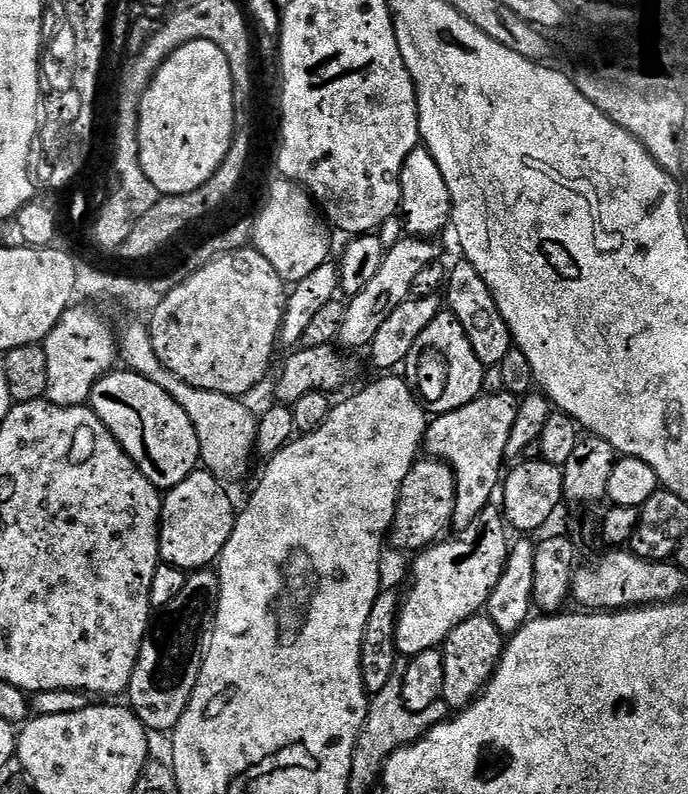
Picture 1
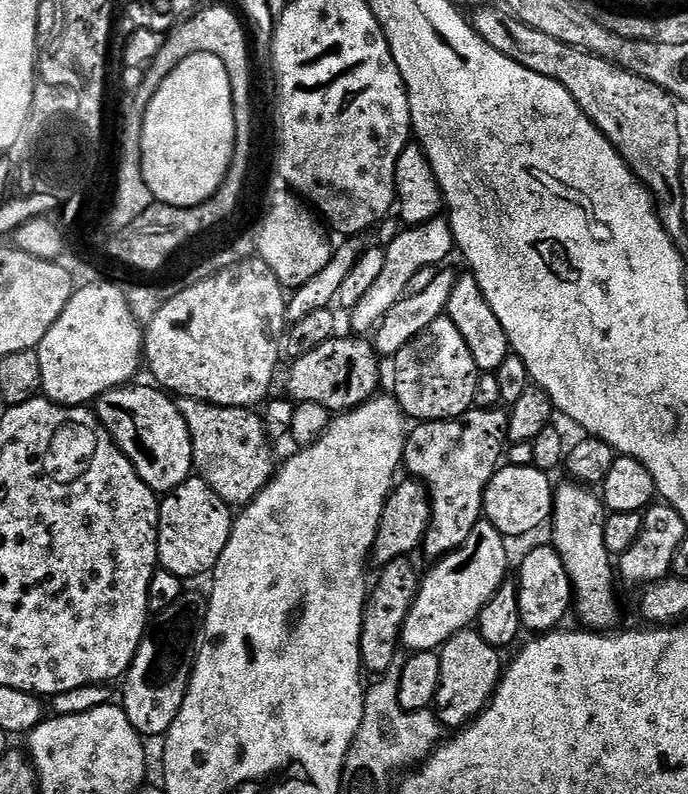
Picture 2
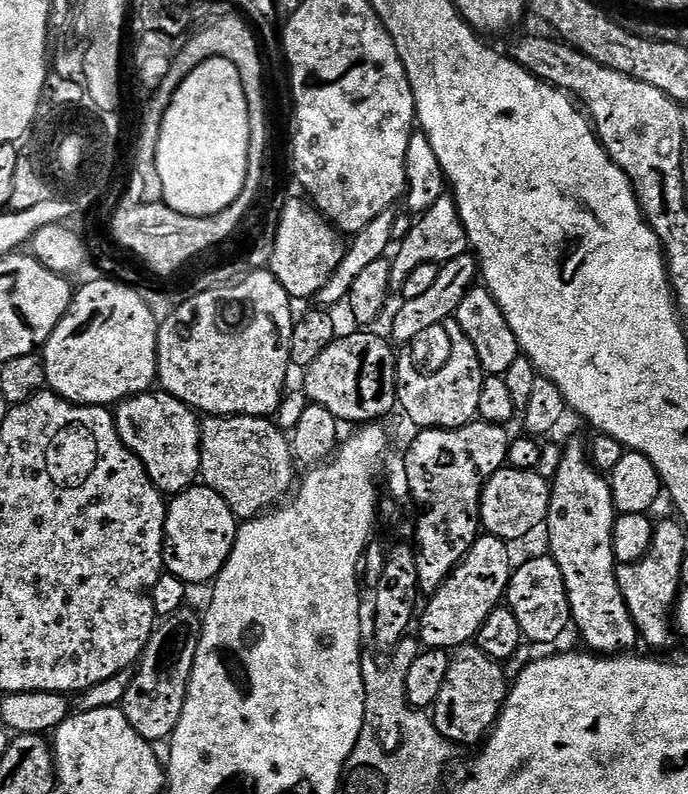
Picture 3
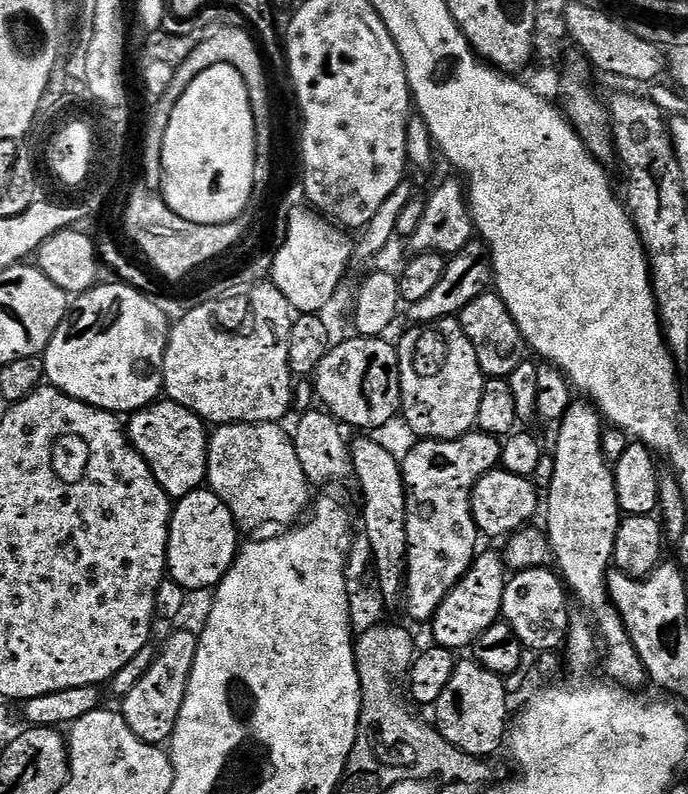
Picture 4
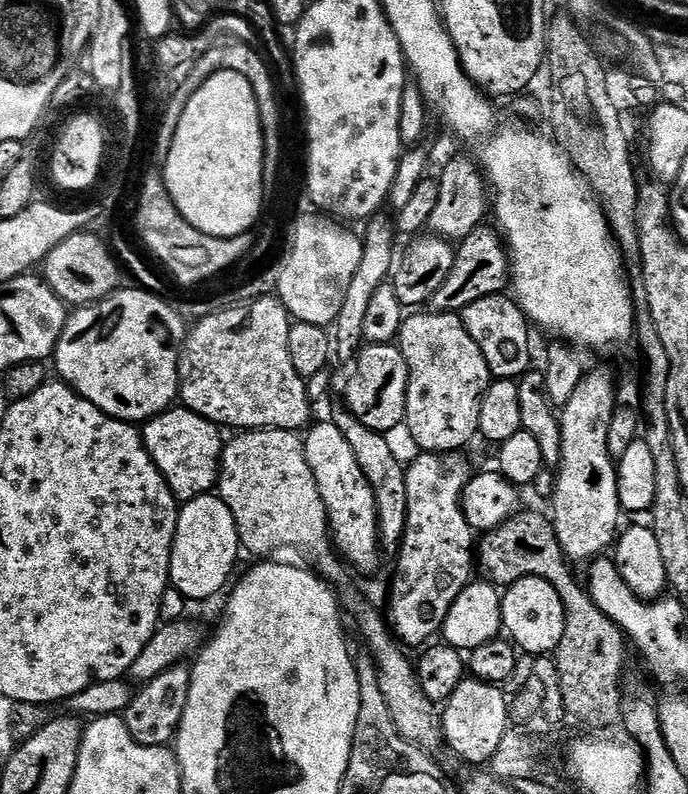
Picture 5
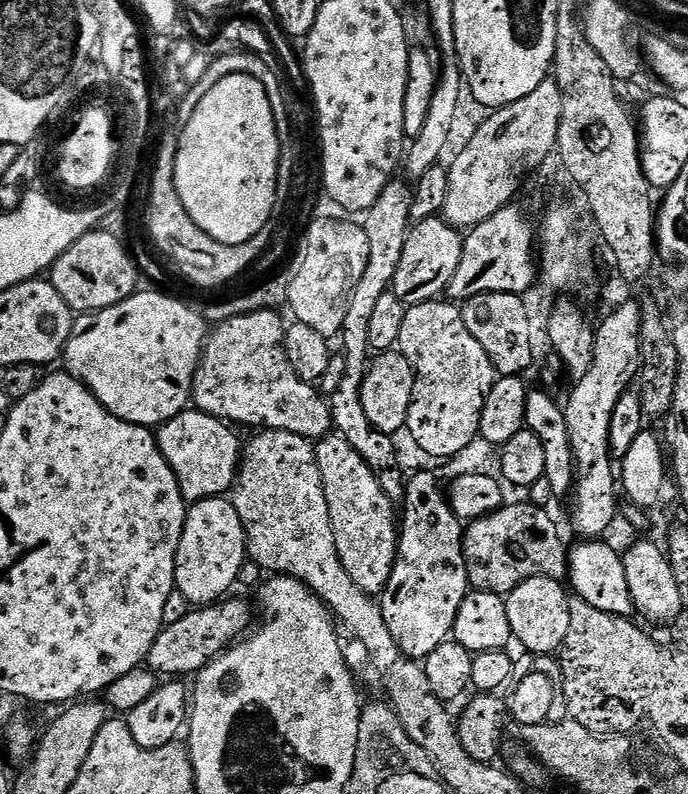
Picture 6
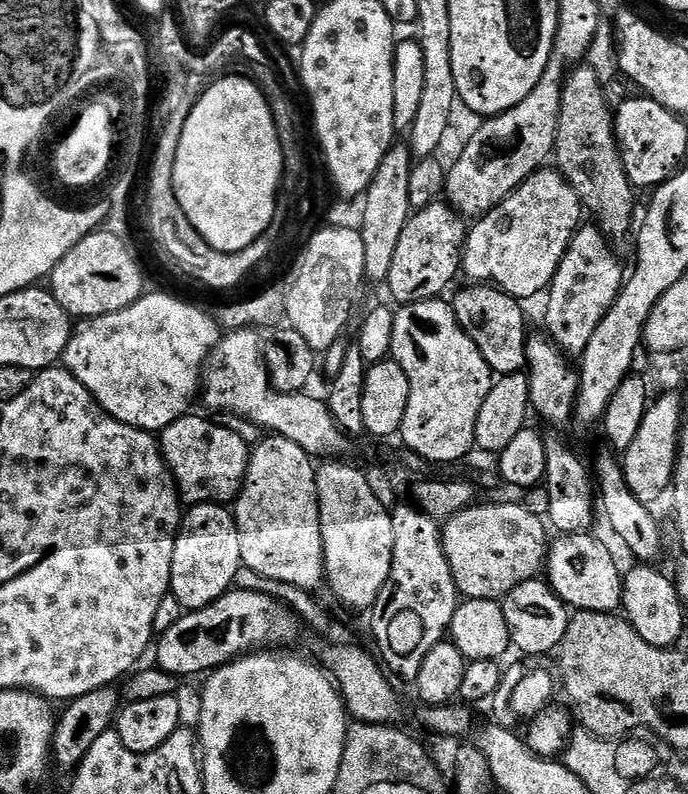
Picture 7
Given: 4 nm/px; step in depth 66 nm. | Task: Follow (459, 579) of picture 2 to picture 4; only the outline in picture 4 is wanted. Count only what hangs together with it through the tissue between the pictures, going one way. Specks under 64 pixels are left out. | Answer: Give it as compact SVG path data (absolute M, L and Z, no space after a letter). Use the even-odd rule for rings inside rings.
M481 551L472 561L472 568L450 590L450 594L438 606L436 615L430 621L432 636L442 648L467 649L492 624L501 619L502 598L506 583L506 566L499 555Z

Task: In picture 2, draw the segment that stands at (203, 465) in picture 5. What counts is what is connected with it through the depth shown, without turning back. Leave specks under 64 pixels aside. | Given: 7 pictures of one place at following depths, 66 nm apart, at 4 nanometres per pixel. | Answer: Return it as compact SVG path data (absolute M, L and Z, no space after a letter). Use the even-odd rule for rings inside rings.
M125 386L110 390L95 401L94 411L104 428L128 457L146 486L157 494L173 492L193 475L192 435L177 401L163 391L135 392Z

